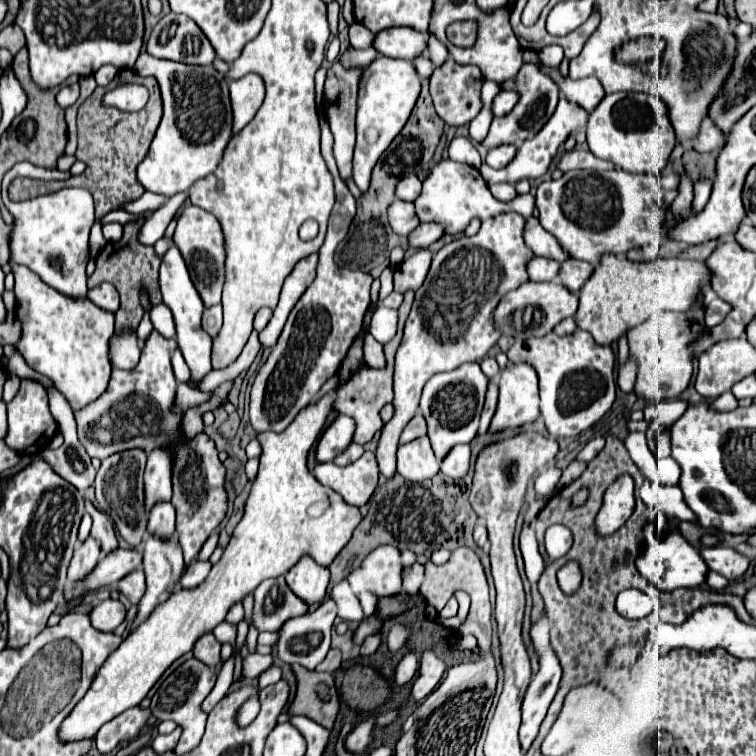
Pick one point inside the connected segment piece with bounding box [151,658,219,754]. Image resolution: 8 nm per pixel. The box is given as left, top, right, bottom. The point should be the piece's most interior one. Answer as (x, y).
(179, 698)

